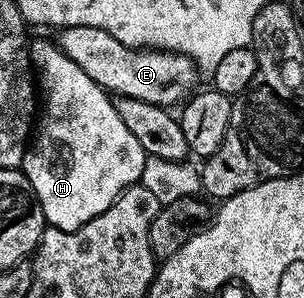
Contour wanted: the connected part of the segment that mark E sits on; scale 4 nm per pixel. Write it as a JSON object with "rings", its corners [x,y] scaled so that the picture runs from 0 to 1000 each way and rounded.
{"rings":[[[220,84],[184,121],[181,148],[191,164],[214,174],[220,198],[234,198],[234,211],[273,225],[280,248],[329,299],[342,299],[385,326],[470,332],[484,346],[572,359],[569,352],[582,349],[592,356],[651,295],[655,235],[648,211],[599,178],[546,178],[539,164],[434,164],[405,144],[391,144],[391,131],[378,131],[378,117],[365,117],[326,91],[286,91],[283,84]]]}

